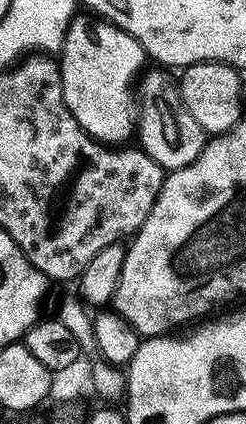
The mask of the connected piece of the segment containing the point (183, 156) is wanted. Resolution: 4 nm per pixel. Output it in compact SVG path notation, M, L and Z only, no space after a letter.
M159 72L163 74L146 75L145 81L140 83L138 89L137 102L137 140L139 138L140 149L143 149L155 163L161 164L164 171L180 170L183 167L188 167L189 164L195 163L204 152L207 146L209 136L204 128L190 114L189 108L184 106L180 97L180 91L177 89L176 83L171 83L170 73Z

